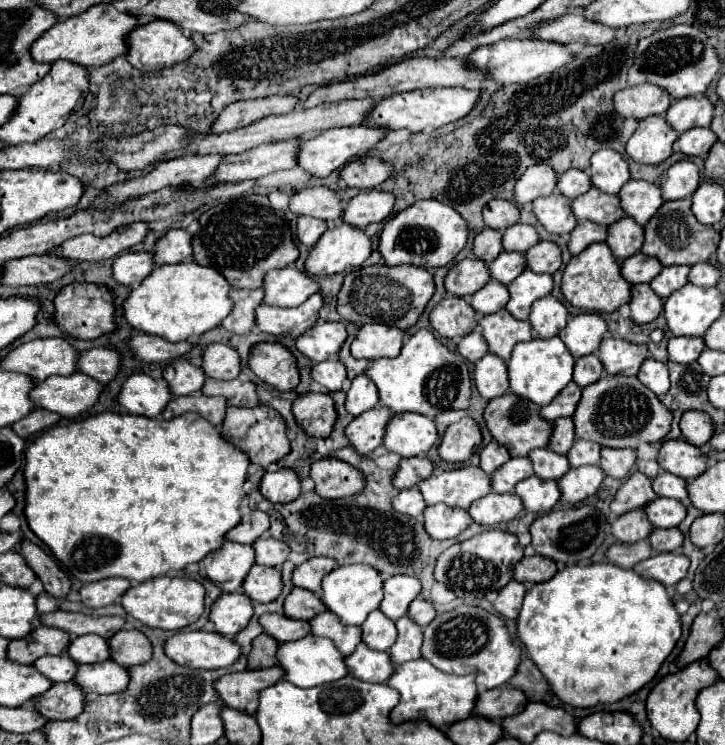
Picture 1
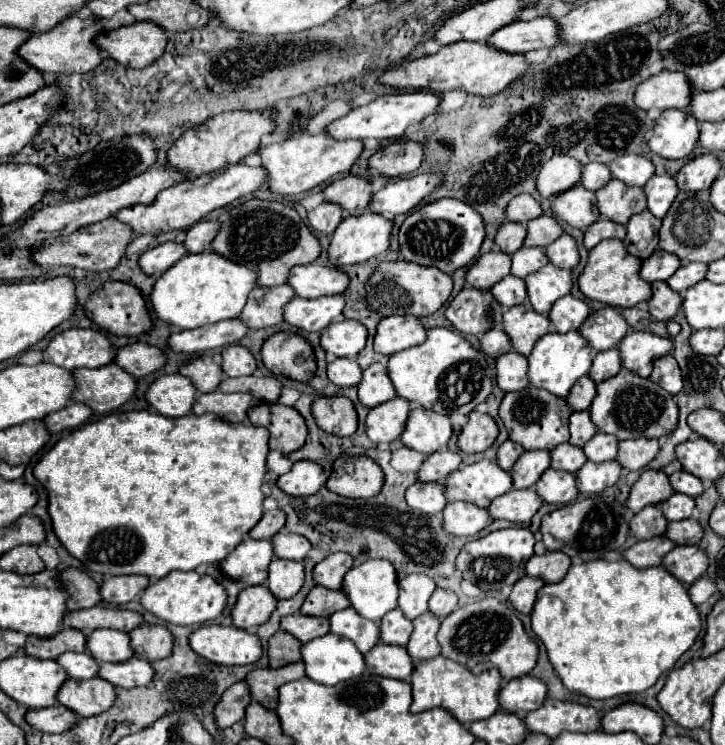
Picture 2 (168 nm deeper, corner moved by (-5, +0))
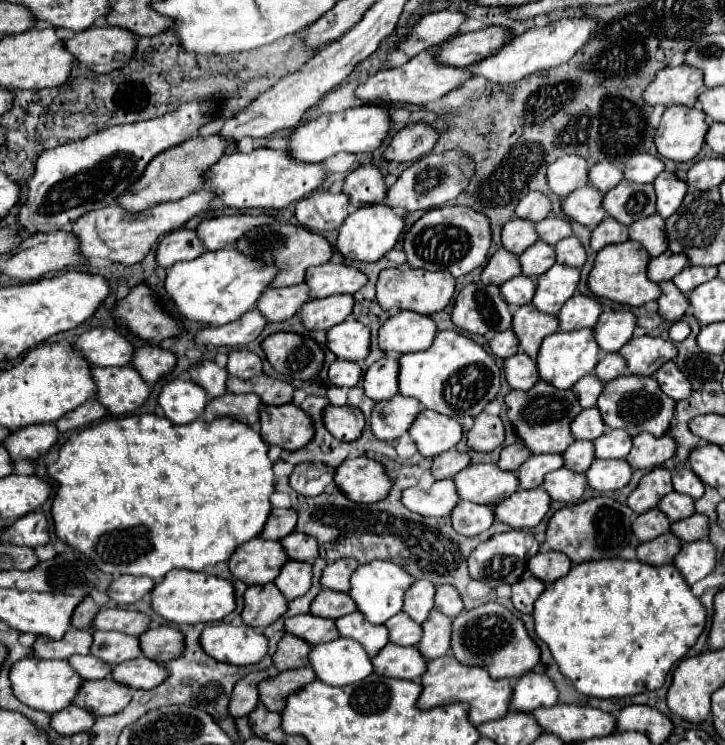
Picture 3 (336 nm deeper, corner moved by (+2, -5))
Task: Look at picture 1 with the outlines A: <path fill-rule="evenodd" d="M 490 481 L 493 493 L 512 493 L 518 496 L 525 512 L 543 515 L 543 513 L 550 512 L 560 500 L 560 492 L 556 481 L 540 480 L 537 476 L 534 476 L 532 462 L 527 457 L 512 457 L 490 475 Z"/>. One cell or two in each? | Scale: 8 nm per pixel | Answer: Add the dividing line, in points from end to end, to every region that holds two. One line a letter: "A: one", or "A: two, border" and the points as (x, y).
A: two, border (533, 475), (531, 474), (521, 479), (514, 486), (512, 492)

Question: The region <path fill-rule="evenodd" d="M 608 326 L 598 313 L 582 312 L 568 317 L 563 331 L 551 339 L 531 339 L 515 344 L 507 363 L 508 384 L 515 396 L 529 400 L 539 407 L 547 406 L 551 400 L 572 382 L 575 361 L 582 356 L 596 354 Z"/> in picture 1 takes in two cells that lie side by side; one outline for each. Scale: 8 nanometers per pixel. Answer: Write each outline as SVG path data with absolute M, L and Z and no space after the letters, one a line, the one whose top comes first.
M582 312L568 317L568 322L558 338L565 343L574 361L582 356L596 354L608 326L598 313Z
M561 338L531 339L515 344L507 363L508 384L515 396L529 400L539 407L547 406L551 400L572 382L575 361Z

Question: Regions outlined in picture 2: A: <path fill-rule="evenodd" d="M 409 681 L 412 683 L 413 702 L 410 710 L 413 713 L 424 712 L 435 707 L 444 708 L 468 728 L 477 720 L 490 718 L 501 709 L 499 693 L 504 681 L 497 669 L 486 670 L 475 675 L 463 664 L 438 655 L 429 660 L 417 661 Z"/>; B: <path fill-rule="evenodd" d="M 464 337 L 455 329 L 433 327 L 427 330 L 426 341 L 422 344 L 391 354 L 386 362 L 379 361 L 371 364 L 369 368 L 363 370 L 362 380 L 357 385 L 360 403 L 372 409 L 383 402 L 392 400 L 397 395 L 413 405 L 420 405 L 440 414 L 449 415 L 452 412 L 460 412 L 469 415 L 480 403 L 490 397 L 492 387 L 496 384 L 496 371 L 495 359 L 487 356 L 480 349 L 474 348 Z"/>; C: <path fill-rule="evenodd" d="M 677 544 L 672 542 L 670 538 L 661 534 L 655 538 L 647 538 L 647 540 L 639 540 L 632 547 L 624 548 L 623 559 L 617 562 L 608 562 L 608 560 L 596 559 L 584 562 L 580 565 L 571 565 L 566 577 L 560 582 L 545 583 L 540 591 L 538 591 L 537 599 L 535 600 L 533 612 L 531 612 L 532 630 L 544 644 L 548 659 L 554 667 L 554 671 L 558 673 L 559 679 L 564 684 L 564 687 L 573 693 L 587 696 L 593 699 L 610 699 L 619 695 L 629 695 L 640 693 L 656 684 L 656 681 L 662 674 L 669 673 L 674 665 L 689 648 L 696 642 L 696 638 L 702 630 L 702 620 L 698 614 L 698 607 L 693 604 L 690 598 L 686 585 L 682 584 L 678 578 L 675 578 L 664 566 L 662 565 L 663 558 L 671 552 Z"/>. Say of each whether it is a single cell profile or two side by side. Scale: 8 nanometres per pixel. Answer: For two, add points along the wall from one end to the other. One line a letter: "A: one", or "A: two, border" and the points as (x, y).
A: one
B: two, border (386, 362), (388, 375), (396, 394)
C: two, border (623, 559), (638, 568), (654, 565), (660, 566)

